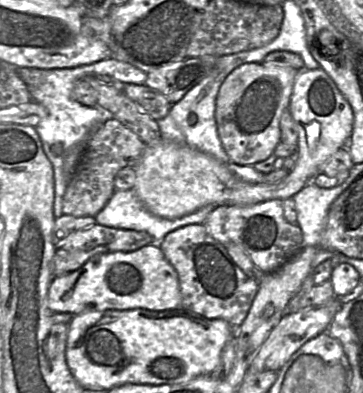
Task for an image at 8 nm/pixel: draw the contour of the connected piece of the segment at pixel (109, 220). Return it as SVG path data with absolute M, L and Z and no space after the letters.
M133 189L115 190L105 207L95 216L95 221L102 226L147 232L152 236L153 243L156 243L173 230L190 224L203 224L215 207L217 206L208 205L182 217L166 219L149 212Z

